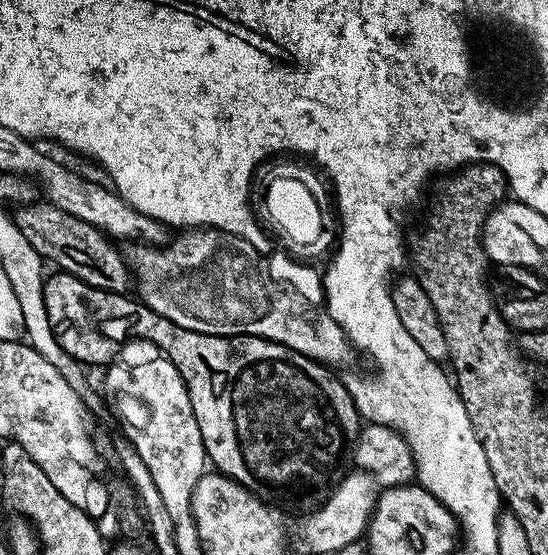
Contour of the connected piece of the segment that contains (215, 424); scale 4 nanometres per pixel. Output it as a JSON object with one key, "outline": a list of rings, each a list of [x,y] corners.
{"outline":[[[61,270],[55,271],[53,274],[55,276],[52,276],[52,274],[46,276],[44,306],[48,306],[48,326],[52,326],[52,334],[56,338],[56,342],[60,342],[62,349],[71,358],[86,366],[106,363],[106,365],[109,365],[111,363],[109,360],[125,346],[126,340],[132,339],[133,336],[138,340],[147,340],[148,343],[155,344],[162,351],[159,353],[165,359],[173,362],[180,374],[180,378],[186,383],[186,389],[192,402],[192,414],[196,414],[196,426],[200,426],[200,434],[206,447],[209,463],[223,476],[232,478],[237,484],[243,484],[245,488],[251,490],[267,488],[270,492],[306,492],[309,488],[322,488],[326,483],[328,483],[327,485],[331,483],[330,475],[341,466],[342,459],[345,456],[347,459],[352,446],[358,440],[360,417],[354,405],[354,399],[351,398],[345,383],[341,379],[338,381],[334,377],[337,375],[327,365],[318,364],[288,346],[265,340],[259,336],[209,336],[208,334],[200,334],[196,330],[184,330],[184,326],[176,326],[176,322],[156,314],[145,304],[131,298],[129,295],[120,292],[105,292],[96,286],[88,286],[88,282],[80,282],[80,278]]]}

